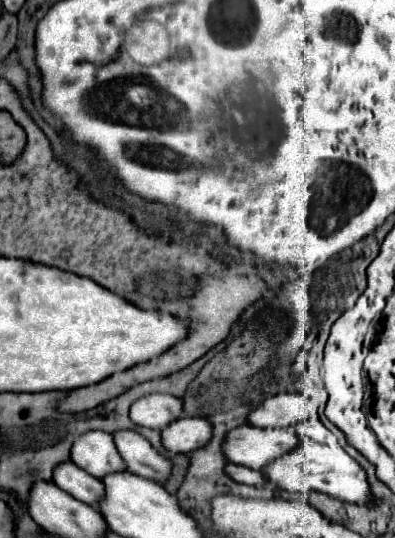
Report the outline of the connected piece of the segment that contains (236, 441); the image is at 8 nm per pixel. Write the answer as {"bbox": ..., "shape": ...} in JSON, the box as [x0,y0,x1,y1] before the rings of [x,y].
{"bbox":[222,424,298,470],"shape":[[[242,424],[226,434],[222,448],[232,464],[240,464],[252,470],[262,470],[266,464],[278,456],[294,450],[298,446],[298,436],[294,430],[286,428],[258,428],[252,424]]]}

